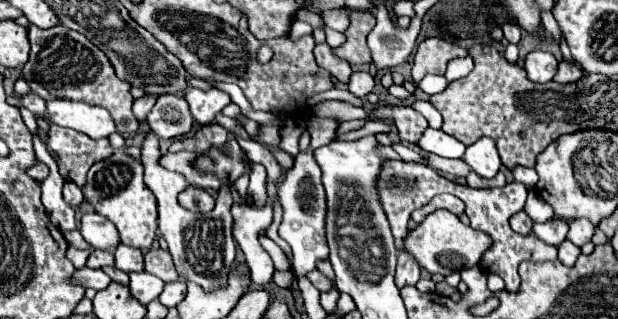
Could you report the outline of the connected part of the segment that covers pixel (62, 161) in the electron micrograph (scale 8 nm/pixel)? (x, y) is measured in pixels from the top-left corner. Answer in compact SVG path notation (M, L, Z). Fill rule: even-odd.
M50 124L48 134L48 148L58 156L60 174L78 186L86 182L86 174L94 162L112 156L112 148L106 138L92 140L86 134L60 128L56 124Z

